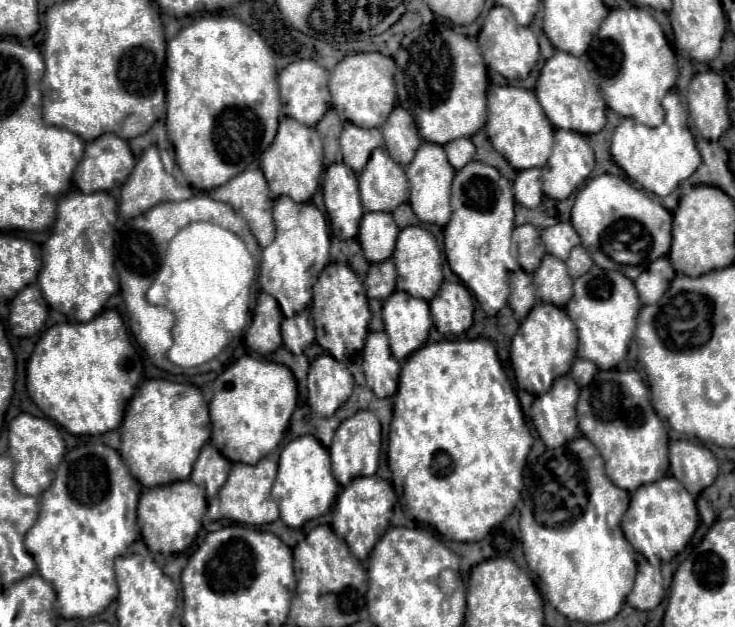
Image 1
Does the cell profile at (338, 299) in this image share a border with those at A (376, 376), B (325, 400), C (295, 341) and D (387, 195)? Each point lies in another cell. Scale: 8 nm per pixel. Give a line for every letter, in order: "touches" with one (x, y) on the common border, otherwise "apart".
A: touches (364, 342)
B: touches (335, 358)
C: touches (314, 331)
D: apart

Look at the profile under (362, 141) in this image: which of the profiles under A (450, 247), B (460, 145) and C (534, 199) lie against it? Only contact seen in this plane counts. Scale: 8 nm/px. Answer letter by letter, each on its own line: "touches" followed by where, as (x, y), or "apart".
A: apart
B: apart
C: apart

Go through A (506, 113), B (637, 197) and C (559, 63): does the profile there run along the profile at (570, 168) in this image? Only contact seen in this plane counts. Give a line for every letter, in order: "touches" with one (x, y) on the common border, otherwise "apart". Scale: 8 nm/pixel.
A: touches (551, 150)
B: touches (581, 185)
C: touches (571, 130)

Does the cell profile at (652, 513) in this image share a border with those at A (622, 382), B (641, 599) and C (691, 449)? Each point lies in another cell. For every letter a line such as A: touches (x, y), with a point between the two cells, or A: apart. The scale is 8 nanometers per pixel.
A: touches (649, 483)
B: touches (649, 562)
C: touches (683, 484)

